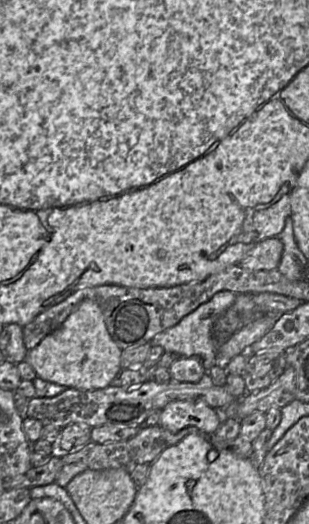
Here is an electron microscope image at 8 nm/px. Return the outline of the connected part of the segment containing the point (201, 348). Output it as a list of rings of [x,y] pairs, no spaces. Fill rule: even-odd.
[[[219,291],[209,301],[200,305],[186,315],[178,324],[157,334],[151,341],[152,346],[161,346],[166,352],[182,357],[198,357],[208,372],[217,364],[218,343],[214,335],[214,325],[217,319],[233,305],[237,294],[232,291]]]

